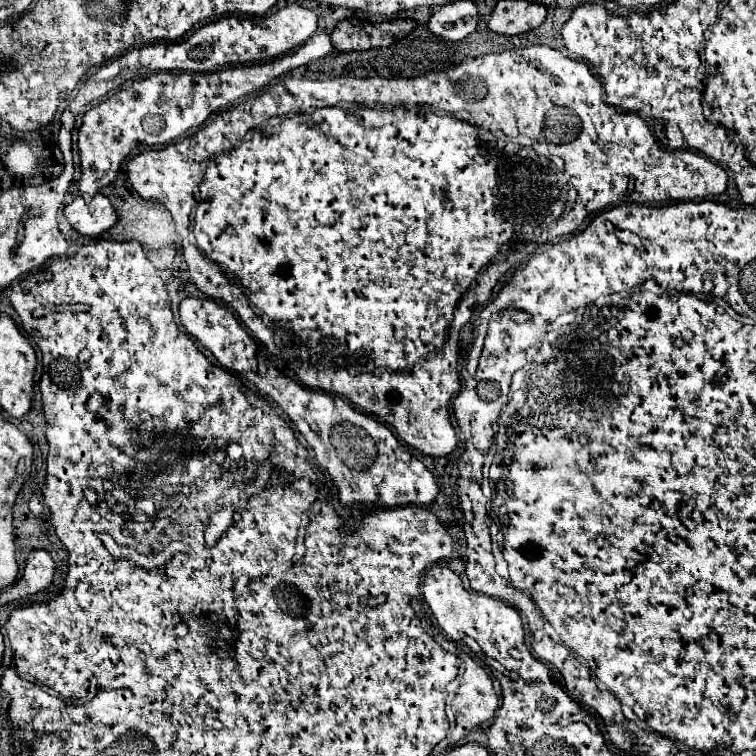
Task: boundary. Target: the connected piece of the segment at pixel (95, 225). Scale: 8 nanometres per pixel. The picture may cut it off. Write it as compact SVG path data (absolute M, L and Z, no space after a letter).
M97 193L89 203L77 197L73 203L65 207L65 217L75 231L89 237L101 235L103 231L111 229L117 221L111 201L101 193Z

